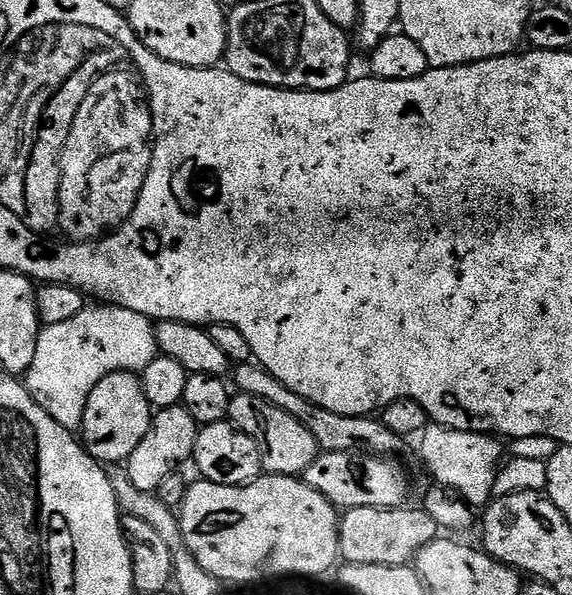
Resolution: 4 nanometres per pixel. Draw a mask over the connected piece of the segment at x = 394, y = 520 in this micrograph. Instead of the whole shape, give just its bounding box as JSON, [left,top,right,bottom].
[338,508,440,566]

